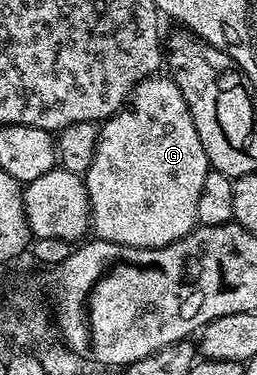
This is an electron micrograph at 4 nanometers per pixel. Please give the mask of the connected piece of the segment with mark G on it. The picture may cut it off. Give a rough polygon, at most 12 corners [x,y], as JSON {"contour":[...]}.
{"contour":[[142,80],[84,173],[93,235],[163,248],[211,170],[188,102]]}

